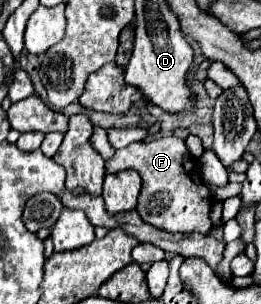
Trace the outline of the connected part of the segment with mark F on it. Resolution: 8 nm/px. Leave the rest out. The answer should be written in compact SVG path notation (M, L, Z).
M169 136L169 138L129 144L127 148L117 150L115 156L105 164L105 168L107 172L119 172L127 168L139 172L139 176L143 178L143 190L139 194L137 212L143 218L143 222L171 234L177 232L209 234L211 232L213 228L213 222L209 218L211 194L199 176L197 160L189 154L181 138Z

